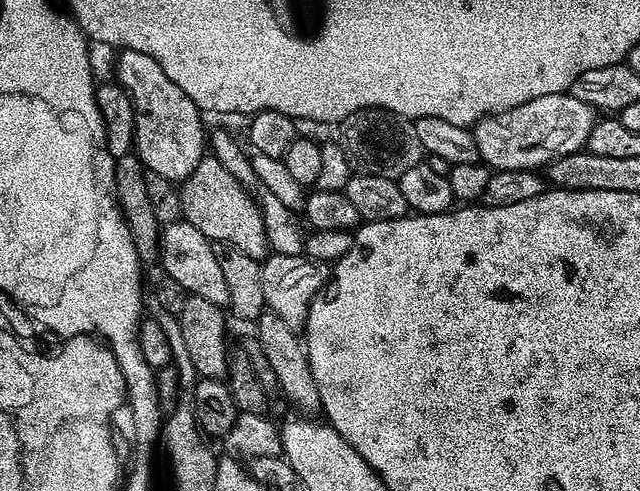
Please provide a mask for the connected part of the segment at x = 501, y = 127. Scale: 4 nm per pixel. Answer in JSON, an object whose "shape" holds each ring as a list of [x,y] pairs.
{"shape":[[[572,92],[539,96],[511,108],[507,112],[482,118],[472,127],[478,156],[482,163],[499,170],[532,170],[548,167],[550,162],[568,154],[586,149],[591,128],[598,122],[598,115],[592,106],[583,104]]]}

